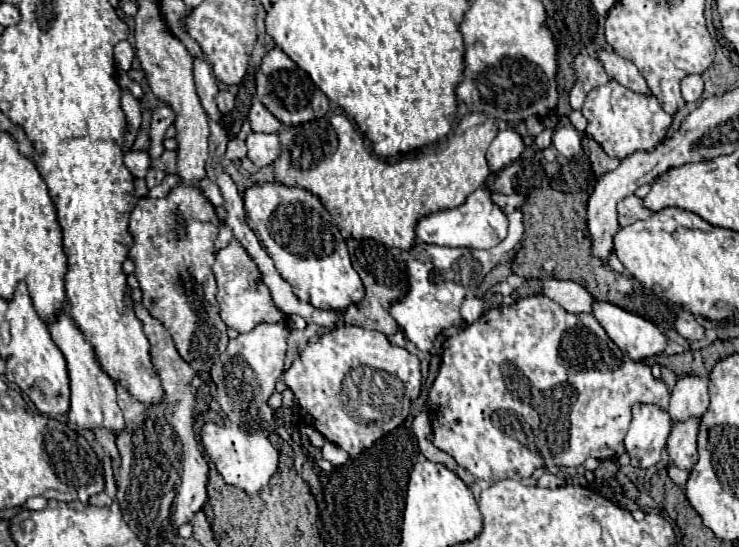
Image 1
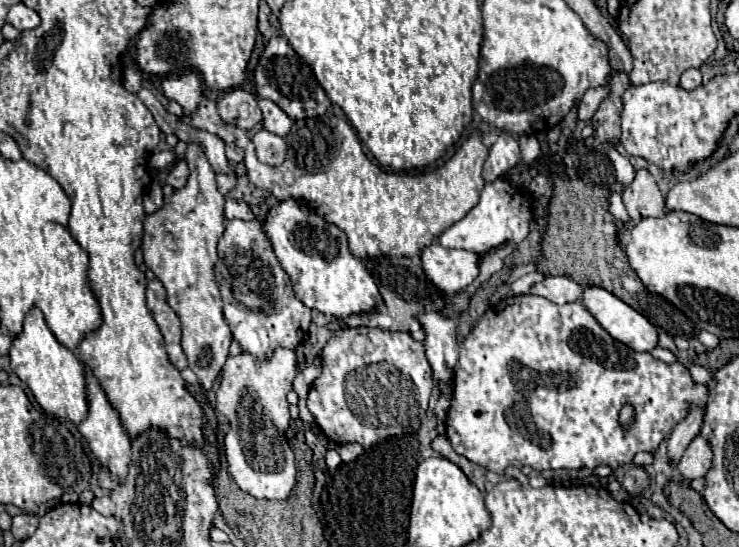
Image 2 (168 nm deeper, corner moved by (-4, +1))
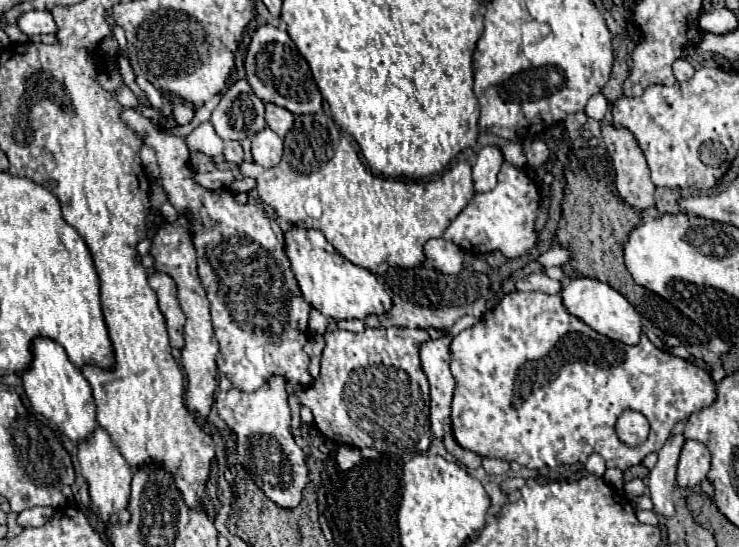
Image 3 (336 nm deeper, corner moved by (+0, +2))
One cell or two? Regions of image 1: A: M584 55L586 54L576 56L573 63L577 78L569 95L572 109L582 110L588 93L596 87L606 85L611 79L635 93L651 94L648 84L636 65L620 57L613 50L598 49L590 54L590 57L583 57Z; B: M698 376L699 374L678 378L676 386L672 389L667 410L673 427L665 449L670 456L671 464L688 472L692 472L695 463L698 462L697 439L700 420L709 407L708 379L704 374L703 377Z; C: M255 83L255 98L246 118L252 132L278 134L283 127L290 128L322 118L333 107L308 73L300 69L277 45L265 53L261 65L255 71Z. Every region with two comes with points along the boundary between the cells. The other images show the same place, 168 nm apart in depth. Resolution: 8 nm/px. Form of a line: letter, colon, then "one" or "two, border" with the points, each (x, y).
A: two, border (593, 53), (602, 66), (611, 78)
B: two, border (699, 420), (693, 417), (672, 423)
C: two, border (255, 98), (270, 111), (284, 126)

